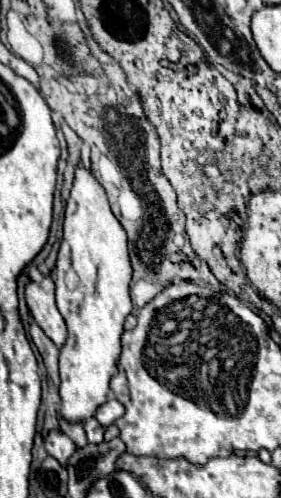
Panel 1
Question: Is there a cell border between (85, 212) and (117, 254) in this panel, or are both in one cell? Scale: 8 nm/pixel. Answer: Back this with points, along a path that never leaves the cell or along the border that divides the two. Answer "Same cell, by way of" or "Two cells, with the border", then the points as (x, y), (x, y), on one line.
Same cell, by way of (101, 232)

